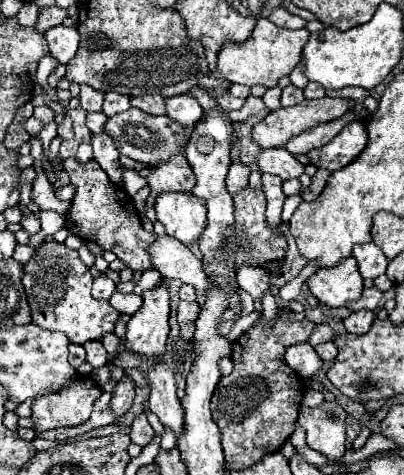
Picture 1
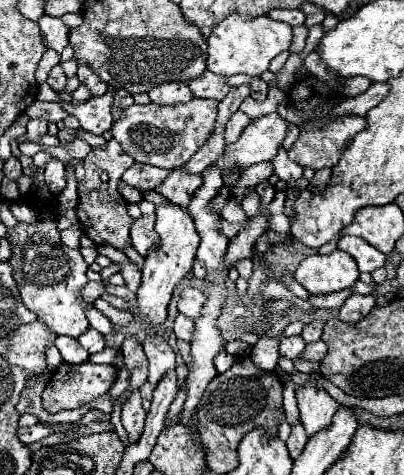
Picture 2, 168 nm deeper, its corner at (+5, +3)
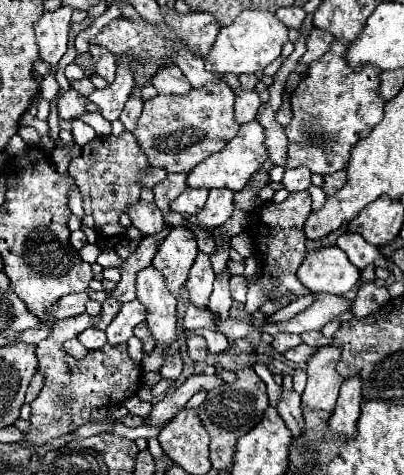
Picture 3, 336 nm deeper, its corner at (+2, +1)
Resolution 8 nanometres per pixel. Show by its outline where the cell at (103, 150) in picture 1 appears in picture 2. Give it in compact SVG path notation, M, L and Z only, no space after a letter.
M107 92L103 96L89 98L83 104L73 104L73 106L67 108L67 112L71 112L73 116L79 118L79 124L81 124L81 128L85 132L91 132L91 134L101 136L113 124L111 104L113 104L113 94Z

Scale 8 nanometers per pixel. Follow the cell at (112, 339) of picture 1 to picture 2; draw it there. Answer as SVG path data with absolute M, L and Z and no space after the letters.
M95 308L87 310L87 320L89 320L91 328L95 328L97 332L101 332L103 336L107 336L107 334L113 332L113 324L99 310L95 310Z

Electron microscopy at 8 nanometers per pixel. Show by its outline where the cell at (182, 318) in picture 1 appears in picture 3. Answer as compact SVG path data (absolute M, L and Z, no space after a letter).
M192 334L192 336L186 338L186 344L188 344L188 354L194 362L204 362L206 360L208 350L206 350L206 340L202 336Z

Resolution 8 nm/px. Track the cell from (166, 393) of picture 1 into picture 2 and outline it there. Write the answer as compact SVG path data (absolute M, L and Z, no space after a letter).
M149 334L143 342L143 348L145 348L147 360L149 360L149 378L147 378L147 382L157 386L159 380L163 378L163 374L167 374L169 370L175 368L175 352L167 344L167 340L159 338L157 334Z

